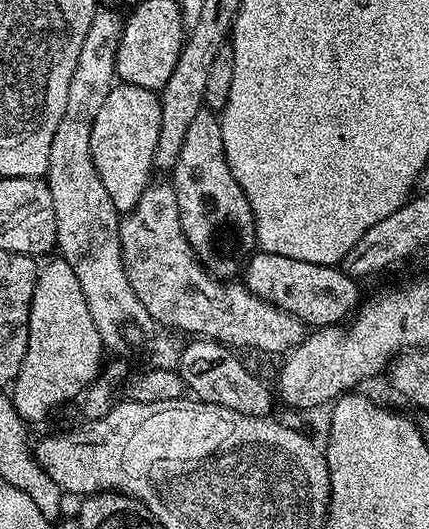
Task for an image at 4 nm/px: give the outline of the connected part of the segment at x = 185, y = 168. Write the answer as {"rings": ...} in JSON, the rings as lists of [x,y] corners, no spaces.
{"rings":[[[204,109],[193,117],[181,153],[173,168],[173,186],[181,213],[181,225],[195,256],[220,281],[231,281],[240,274],[245,260],[256,250],[255,218],[249,197],[237,185],[225,157],[221,137],[221,119],[216,112]]]}

